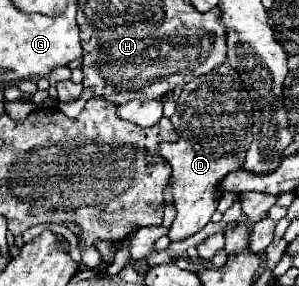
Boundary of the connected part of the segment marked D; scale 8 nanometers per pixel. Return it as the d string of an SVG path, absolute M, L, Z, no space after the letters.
M224 63L212 73L206 73L204 77L196 77L188 81L188 85L182 85L176 103L176 113L170 117L170 121L180 139L176 143L160 145L160 155L172 165L170 193L174 197L172 205L176 209L176 219L168 231L168 237L170 241L184 241L198 233L216 211L218 199L222 195L216 189L218 181L230 171L240 169L244 163L244 155L248 151L248 145L252 143L252 101L244 89L244 83L240 81L240 75L228 63Z

